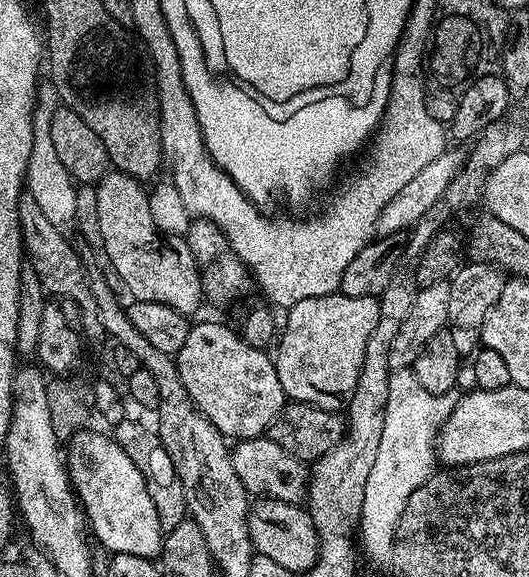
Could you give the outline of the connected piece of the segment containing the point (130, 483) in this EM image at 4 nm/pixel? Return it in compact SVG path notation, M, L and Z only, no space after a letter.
M84 430L77 432L67 444L67 467L69 483L84 511L88 527L97 535L97 540L113 554L135 554L144 560L156 557L161 551L163 533L159 526L159 514L155 514L155 502L151 502L151 494L147 494L147 482L143 482L143 474L123 454L123 446L113 441L112 435Z

